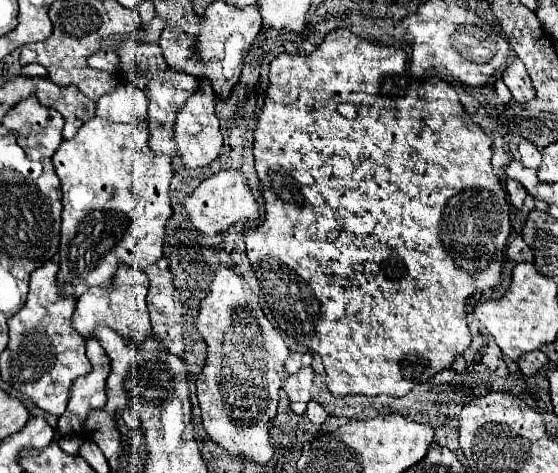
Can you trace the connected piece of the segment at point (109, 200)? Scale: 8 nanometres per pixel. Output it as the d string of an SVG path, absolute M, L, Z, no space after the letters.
M94 116L92 120L82 124L82 128L72 140L66 140L58 146L52 160L60 178L64 204L62 240L58 250L58 280L62 284L62 294L80 296L94 284L108 286L120 260L140 270L146 270L150 264L156 264L162 258L166 220L172 216L168 188L174 170L172 160L168 156L150 152L148 120L140 120L136 124L112 124Z

